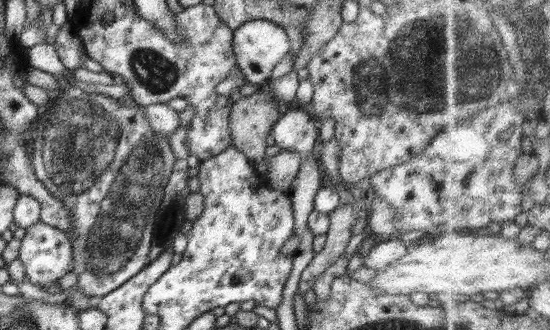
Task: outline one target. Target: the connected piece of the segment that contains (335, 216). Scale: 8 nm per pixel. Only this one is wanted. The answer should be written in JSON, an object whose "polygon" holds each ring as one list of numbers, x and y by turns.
{"polygon":[[350,203,339,205,328,216,330,224,325,245,319,253,314,254,314,258,302,272,298,284,298,293,303,294,303,298,305,292,314,287,317,278,328,266,344,255,345,247,352,236,351,228,355,225,356,213]]}

